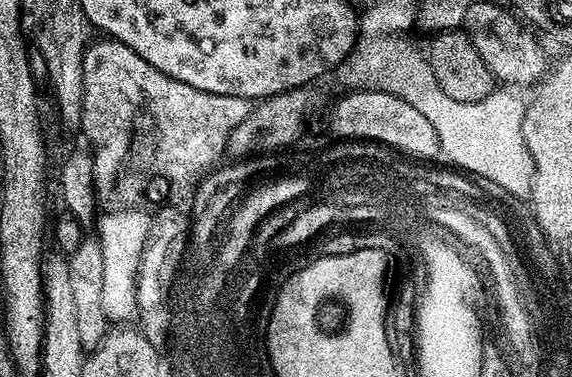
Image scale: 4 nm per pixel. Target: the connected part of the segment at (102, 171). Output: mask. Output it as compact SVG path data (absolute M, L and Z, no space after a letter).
M109 36L99 37L99 42L91 41L85 47L82 58L83 70L83 98L82 98L82 124L81 133L86 136L90 142L90 146L94 155L94 189L97 197L104 203L107 198L114 198L115 195L120 196L122 190L132 190L132 188L143 187L142 182L146 183L150 174L162 175L162 182L170 182L170 178L181 178L187 188L194 186L194 181L217 160L222 154L222 149L227 149L230 134L237 126L246 119L252 109L252 102L249 98L241 98L240 96L220 96L212 92L204 92L200 88L192 88L192 84L186 84L180 80L176 80L172 76L168 76L164 72L157 70L148 64L148 60L144 60L144 56L140 56L132 48L128 48L128 44L117 42L115 38Z

